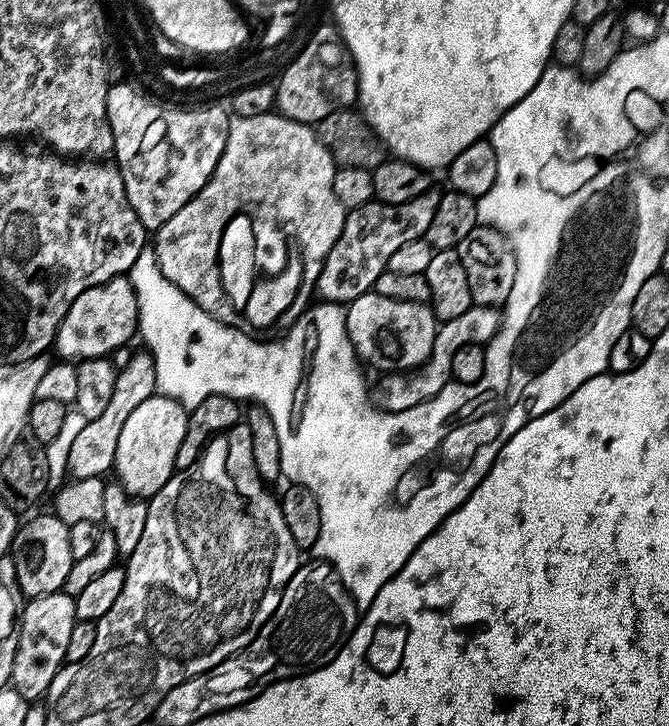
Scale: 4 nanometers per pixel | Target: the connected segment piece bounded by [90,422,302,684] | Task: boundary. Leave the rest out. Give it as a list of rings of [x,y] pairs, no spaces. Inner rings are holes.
[[[247,423],[235,424],[229,432],[212,440],[199,460],[188,468],[177,470],[172,473],[172,477],[147,501],[148,513],[146,514],[146,527],[142,530],[142,538],[138,541],[138,546],[134,546],[134,554],[126,558],[125,585],[122,586],[121,593],[115,599],[110,610],[106,611],[104,617],[95,623],[100,629],[100,640],[94,638],[94,647],[90,652],[102,654],[102,656],[124,656],[124,666],[132,666],[134,672],[140,674],[156,674],[158,684],[162,684],[162,672],[168,670],[170,664],[174,664],[172,670],[178,670],[182,664],[190,662],[200,662],[200,658],[206,658],[202,662],[202,670],[205,674],[217,668],[223,660],[231,660],[236,653],[252,641],[262,630],[262,626],[278,610],[278,602],[294,574],[299,570],[302,563],[302,549],[294,542],[290,529],[286,527],[286,518],[282,518],[279,508],[279,501],[268,494],[265,481],[260,479],[258,470],[254,466],[254,450],[250,446],[250,430]]]

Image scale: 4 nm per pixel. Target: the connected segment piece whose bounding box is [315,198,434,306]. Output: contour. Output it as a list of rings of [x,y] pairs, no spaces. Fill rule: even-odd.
[[[373,198],[369,204],[363,204],[357,208],[347,209],[342,226],[342,234],[338,234],[338,242],[326,254],[326,264],[322,266],[322,274],[318,274],[315,295],[321,301],[330,304],[339,304],[347,306],[352,301],[357,300],[362,294],[373,291],[376,286],[376,280],[381,274],[388,271],[388,263],[396,251],[406,242],[414,242],[418,237],[423,238],[426,230],[430,230],[430,221],[434,218],[434,207],[428,206],[421,216],[420,225],[416,228],[416,207],[417,201],[398,202],[397,204],[383,204],[381,200]],[[401,224],[404,229],[400,236],[396,236],[396,227]]]

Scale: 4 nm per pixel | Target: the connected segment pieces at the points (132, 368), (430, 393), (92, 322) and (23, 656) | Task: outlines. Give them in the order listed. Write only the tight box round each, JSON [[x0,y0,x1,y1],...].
[[67,351,156,480],[374,304,502,412],[54,275,139,362],[11,590,76,702]]

